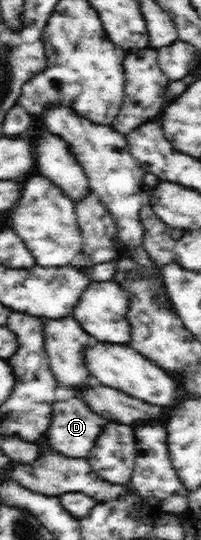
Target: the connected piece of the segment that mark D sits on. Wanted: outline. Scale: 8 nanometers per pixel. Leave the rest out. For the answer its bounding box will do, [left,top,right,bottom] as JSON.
[45,396,107,458]

